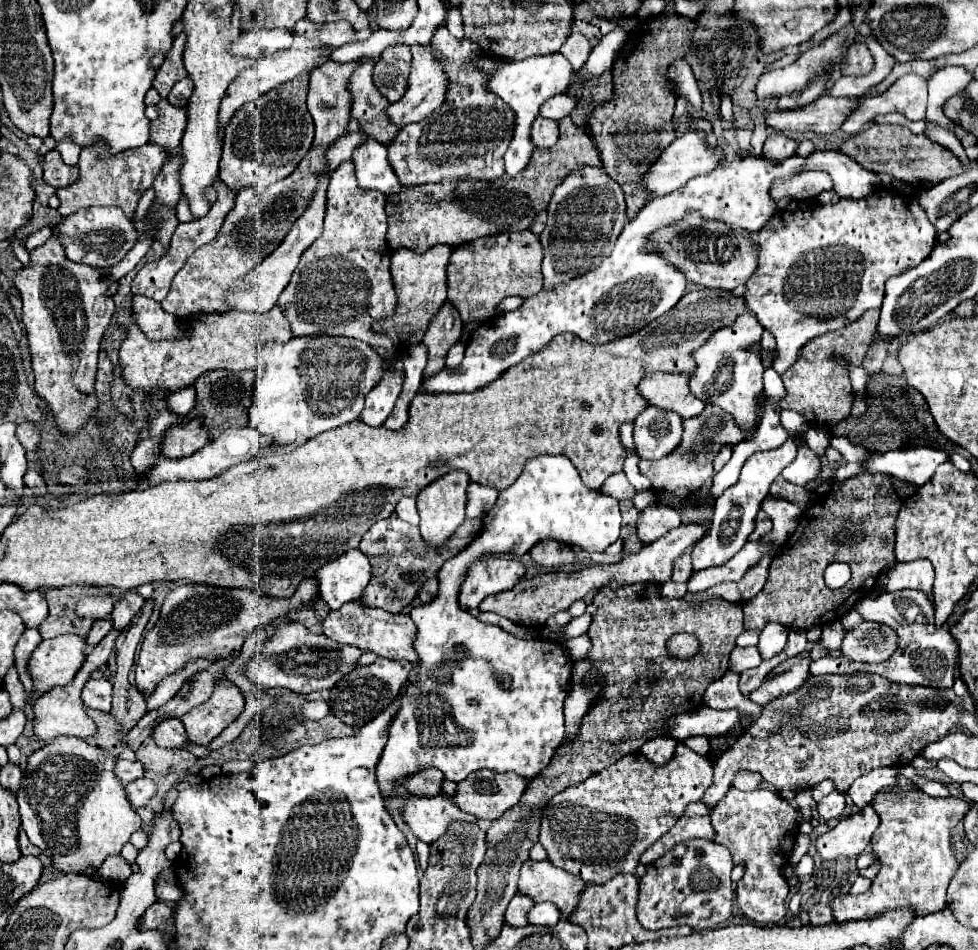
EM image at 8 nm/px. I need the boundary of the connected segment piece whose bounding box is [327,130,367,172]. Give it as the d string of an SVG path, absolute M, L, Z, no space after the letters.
M357 130L357 132L349 132L347 136L341 136L339 140L335 140L335 148L331 148L331 152L327 152L327 166L329 166L329 172L335 170L341 162L349 160L351 154L353 154L353 148L359 146L363 140L367 140L367 136Z

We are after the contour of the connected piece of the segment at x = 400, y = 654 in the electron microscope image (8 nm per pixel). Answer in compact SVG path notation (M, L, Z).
M353 600L353 602L343 604L343 608L339 608L337 612L327 614L327 618L323 620L323 634L327 634L329 638L333 638L339 644L355 644L363 652L373 650L375 654L389 658L389 660L405 658L411 664L417 662L417 652L413 646L417 628L407 614L391 614L381 608L369 608L369 606L361 604L359 600Z

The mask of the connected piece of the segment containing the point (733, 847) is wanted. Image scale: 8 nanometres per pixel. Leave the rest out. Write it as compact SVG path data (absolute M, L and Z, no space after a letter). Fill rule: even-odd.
M729 788L727 796L715 806L715 810L711 810L711 824L717 832L715 842L723 844L731 852L733 863L745 862L745 874L737 882L735 892L737 906L755 922L777 924L787 912L785 900L790 891L787 879L779 872L783 868L779 864L787 862L789 852L793 850L799 812L771 790L757 788L753 792L741 792Z

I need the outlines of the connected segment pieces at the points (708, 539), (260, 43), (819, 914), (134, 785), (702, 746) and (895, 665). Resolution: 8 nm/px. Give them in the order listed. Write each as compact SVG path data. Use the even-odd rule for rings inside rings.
M791 439L787 440L775 450L765 450L765 452L755 452L753 456L747 458L743 464L741 476L735 486L725 490L717 500L715 500L715 514L713 514L713 526L709 534L705 534L693 548L693 570L703 570L709 566L719 566L727 562L739 548L747 542L749 534L755 528L755 516L759 512L761 502L765 500L769 486L777 476L781 476L782 471L789 465L797 455L797 446Z
M261 28L255 32L243 32L239 40L231 46L231 50L241 56L255 56L255 58L269 56L277 50L287 48L287 44L291 44L295 36L297 34L287 28L273 28L273 30Z
M815 904L809 910L809 918L811 918L813 926L823 926L823 924L835 924L837 922L829 904Z
M139 778L139 780L127 784L127 792L129 792L129 800L131 800L133 808L141 808L155 796L157 784L149 778Z
M691 736L691 738L683 740L683 744L687 744L689 748L693 748L697 754L711 758L711 746L709 746L709 740L705 736Z
M903 590L903 592L881 594L877 598L863 598L855 604L855 608L863 620L877 620L877 622L883 622L889 628L893 628L893 632L899 638L897 652L881 664L855 664L843 656L827 658L825 656L827 650L821 646L821 642L815 642L815 644L811 644L811 650L809 650L809 656L815 660L815 662L811 662L813 676L875 672L875 674L885 676L891 682L899 682L899 684L919 684L919 686L933 686L933 688L951 688L953 686L955 666L957 666L957 658L959 658L959 644L943 626L941 628L935 626L933 610L929 610L929 600L927 600L927 596L923 596L923 592Z

